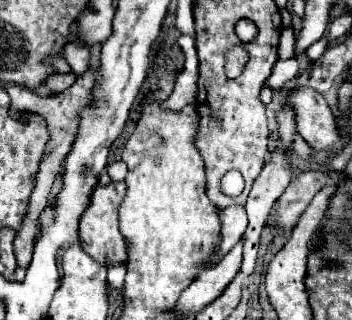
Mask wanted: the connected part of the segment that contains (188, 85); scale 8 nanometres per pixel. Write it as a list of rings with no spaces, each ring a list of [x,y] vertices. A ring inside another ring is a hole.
[[[181,35],[178,39],[178,45],[182,48],[184,54],[184,68],[182,74],[178,76],[178,80],[176,80],[176,86],[170,94],[170,98],[164,104],[172,110],[182,110],[184,106],[195,103],[199,78],[199,60],[195,39]]]

